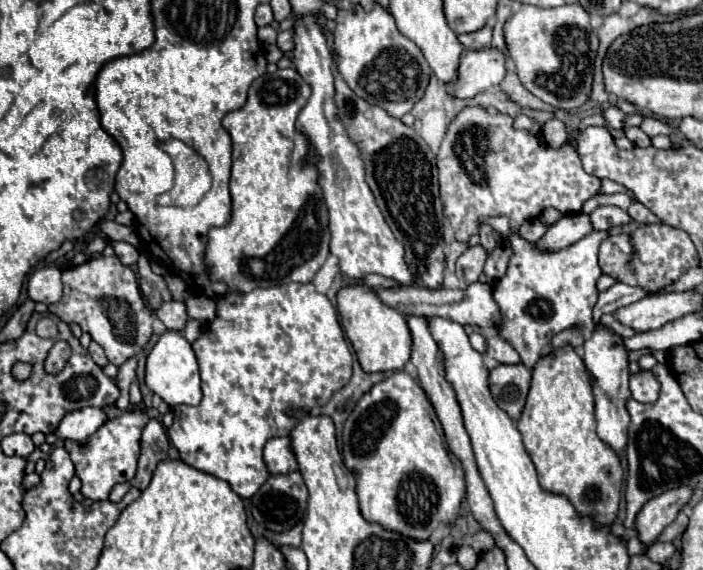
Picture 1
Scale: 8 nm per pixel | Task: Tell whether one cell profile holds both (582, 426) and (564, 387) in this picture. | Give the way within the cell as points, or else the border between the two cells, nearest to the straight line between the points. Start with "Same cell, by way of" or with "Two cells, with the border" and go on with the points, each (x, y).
Same cell, by way of (585, 423), (583, 415)

